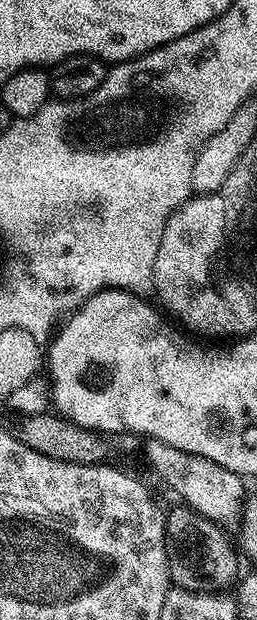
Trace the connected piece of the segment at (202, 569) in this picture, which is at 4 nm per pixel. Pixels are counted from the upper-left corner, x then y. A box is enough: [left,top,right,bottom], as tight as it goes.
[164,507,241,593]

